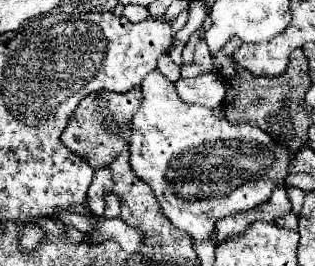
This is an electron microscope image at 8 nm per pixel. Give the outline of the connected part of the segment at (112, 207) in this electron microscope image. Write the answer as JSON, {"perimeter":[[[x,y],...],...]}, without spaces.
{"perimeter":[[[109,193],[105,195],[105,213],[103,213],[105,219],[111,219],[111,217],[119,217],[119,199],[115,193]]]}

